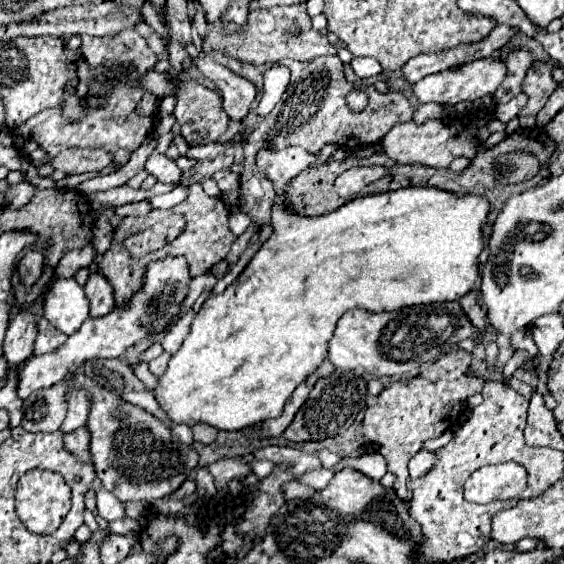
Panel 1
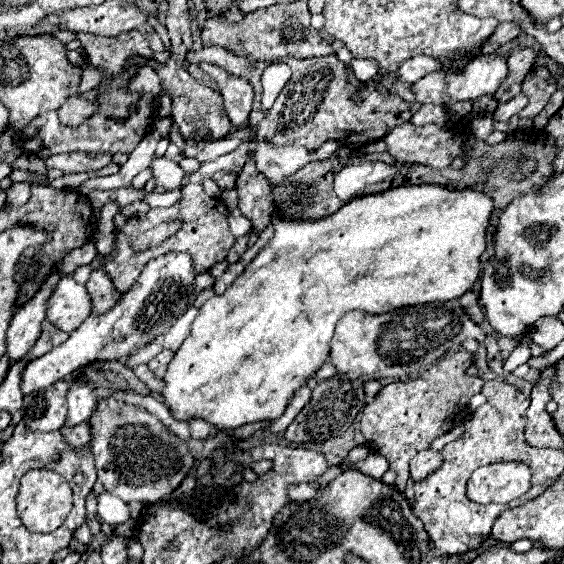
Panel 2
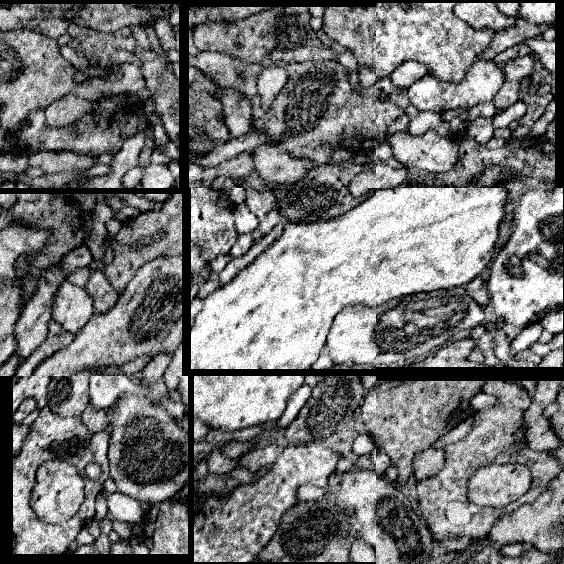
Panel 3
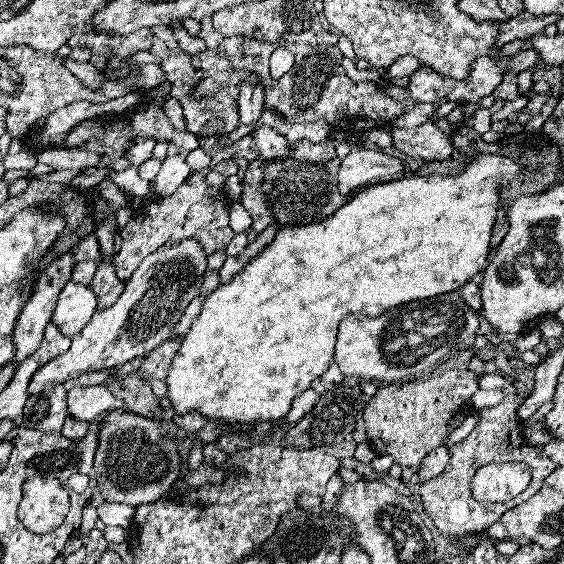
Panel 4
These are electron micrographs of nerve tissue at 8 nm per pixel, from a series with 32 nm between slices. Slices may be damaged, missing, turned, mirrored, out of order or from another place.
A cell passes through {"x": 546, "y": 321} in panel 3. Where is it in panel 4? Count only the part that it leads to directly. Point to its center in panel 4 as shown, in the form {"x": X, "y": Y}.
{"x": 551, "y": 328}

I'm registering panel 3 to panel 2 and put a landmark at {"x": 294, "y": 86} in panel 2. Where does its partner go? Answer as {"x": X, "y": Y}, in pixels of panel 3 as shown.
{"x": 294, "y": 92}

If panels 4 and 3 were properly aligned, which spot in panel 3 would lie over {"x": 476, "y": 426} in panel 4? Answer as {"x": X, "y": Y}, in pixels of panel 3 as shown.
{"x": 476, "y": 429}

